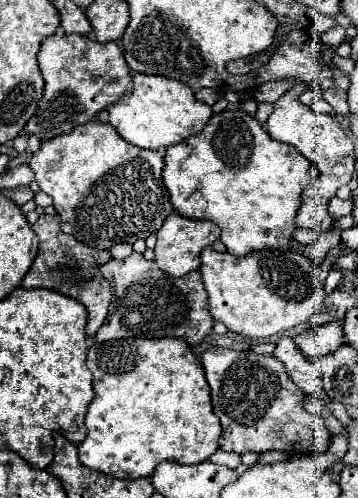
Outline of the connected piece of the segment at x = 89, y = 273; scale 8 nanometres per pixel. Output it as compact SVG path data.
M41 215L33 223L33 231L39 237L39 253L37 253L31 269L23 277L21 287L25 287L25 289L37 289L37 287L53 289L57 293L63 293L67 297L81 301L89 311L87 335L93 337L97 333L97 329L103 325L103 321L109 313L109 303L111 303L111 287L107 281L101 278L101 274L95 271L94 267L105 263L111 257L111 253L93 249L85 243L79 243L72 235L59 231L57 217Z

